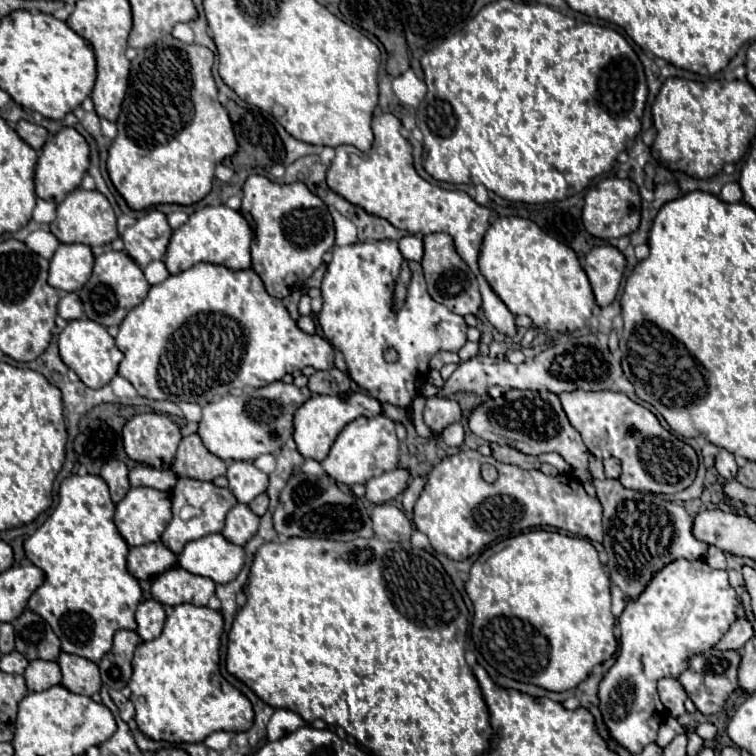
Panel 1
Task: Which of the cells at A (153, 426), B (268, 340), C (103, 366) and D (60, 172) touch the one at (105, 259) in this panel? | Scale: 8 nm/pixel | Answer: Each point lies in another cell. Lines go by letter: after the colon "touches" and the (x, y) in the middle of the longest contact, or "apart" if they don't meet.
A: apart
B: touches (136, 305)
C: touches (95, 321)
D: apart

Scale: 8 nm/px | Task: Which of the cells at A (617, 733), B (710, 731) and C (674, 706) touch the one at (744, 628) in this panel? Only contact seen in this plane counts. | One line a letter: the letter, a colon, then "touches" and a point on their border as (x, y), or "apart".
A: touches (726, 631)
B: apart
C: apart

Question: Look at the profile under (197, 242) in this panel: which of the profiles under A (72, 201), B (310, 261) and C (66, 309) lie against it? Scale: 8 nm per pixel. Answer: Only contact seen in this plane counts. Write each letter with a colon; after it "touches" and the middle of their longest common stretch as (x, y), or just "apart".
A: apart
B: touches (251, 242)
C: apart

